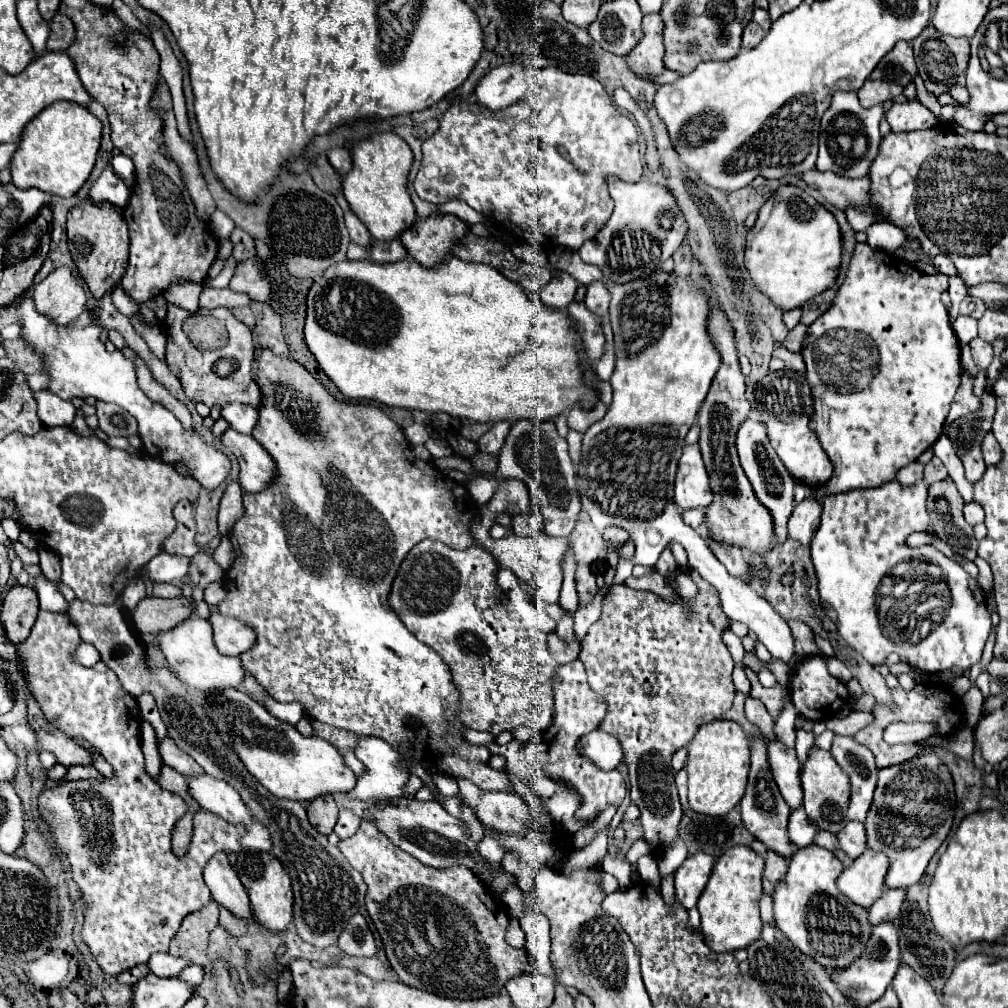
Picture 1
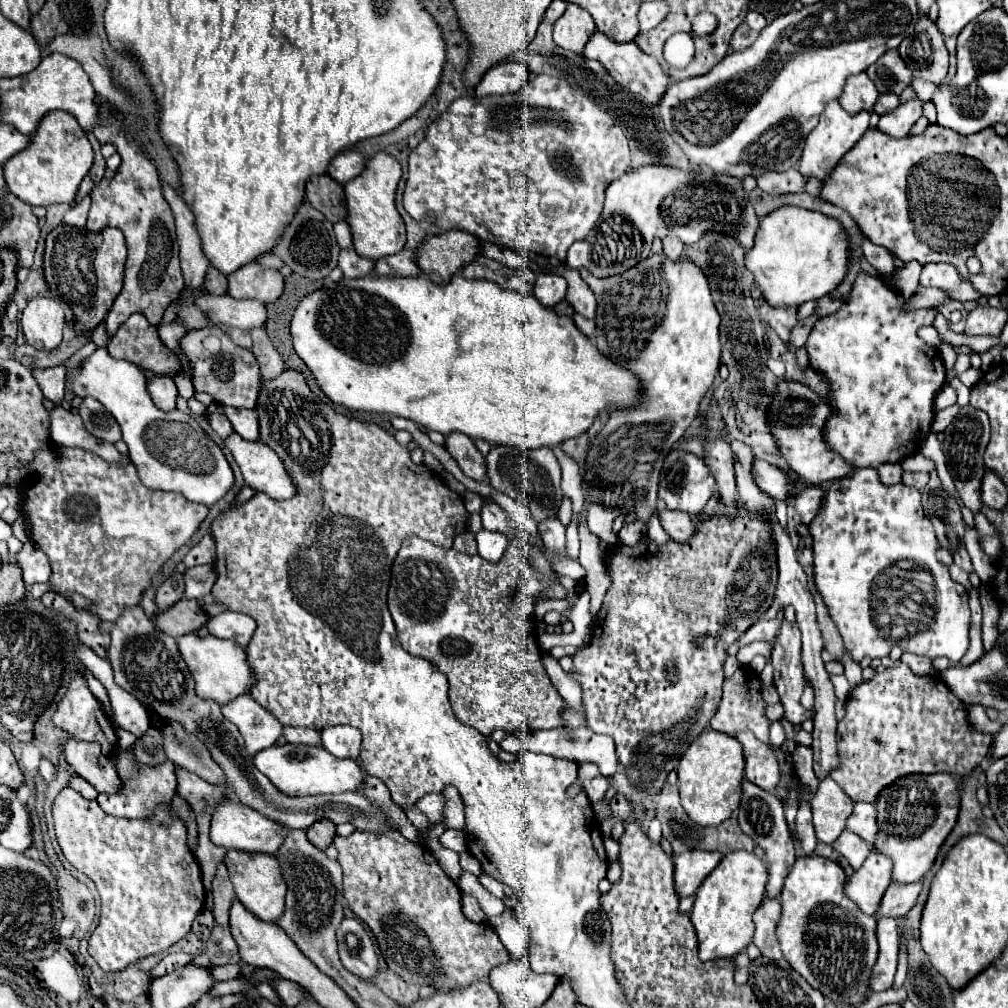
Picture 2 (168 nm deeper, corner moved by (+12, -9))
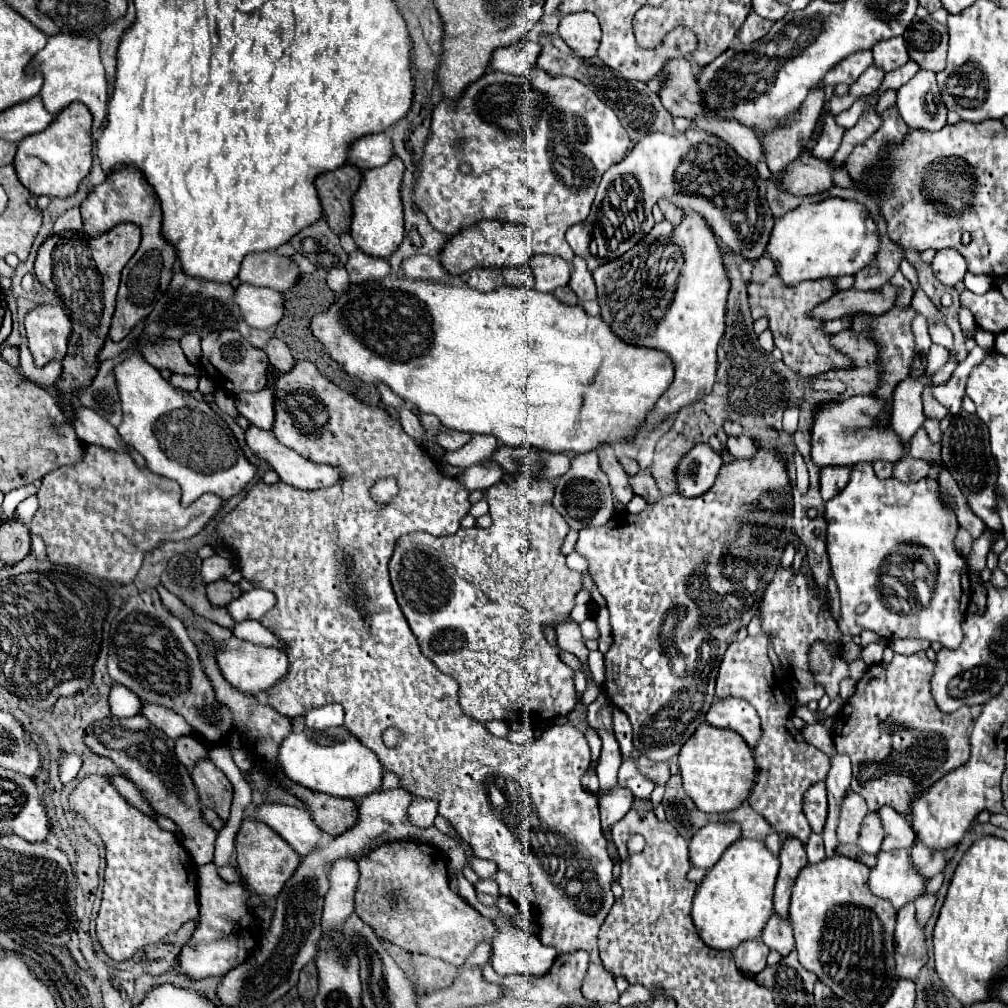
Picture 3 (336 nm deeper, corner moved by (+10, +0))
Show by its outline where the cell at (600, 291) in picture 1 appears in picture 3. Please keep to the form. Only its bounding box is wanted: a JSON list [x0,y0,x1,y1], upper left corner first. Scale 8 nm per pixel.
[568,258,596,302]

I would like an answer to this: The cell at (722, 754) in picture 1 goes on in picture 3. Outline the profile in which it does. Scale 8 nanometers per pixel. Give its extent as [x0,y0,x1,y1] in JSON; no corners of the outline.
[678,722,756,814]

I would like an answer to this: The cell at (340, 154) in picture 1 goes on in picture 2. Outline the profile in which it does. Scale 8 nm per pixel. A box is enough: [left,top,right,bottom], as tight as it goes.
[328,151,366,183]

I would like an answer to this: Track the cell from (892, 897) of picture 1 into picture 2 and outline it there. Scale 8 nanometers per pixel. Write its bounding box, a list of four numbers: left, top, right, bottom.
[876,881,922,919]

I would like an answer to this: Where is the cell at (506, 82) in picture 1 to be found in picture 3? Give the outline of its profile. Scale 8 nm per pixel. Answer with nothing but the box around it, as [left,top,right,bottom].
[490,40,540,76]

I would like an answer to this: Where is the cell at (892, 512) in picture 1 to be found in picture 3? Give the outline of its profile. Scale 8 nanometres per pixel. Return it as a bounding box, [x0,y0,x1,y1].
[824,464,970,648]

